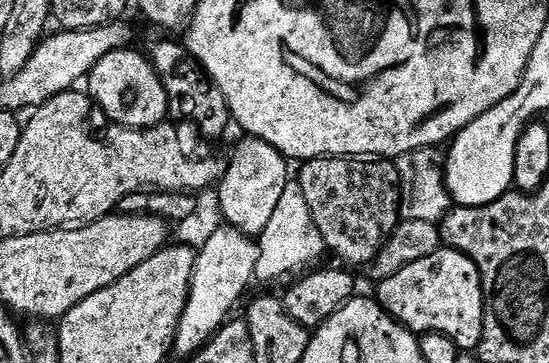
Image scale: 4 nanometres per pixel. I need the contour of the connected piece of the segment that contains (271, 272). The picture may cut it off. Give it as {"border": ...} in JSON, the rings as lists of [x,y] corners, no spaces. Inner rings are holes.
{"border":[[[286,181],[283,196],[279,196],[279,204],[275,204],[275,212],[271,212],[271,220],[267,220],[267,228],[255,242],[257,248],[256,277],[265,282],[273,282],[292,270],[300,271],[308,267],[320,254],[326,253],[323,236],[319,236],[319,228],[315,228],[315,220],[307,217],[303,188],[296,181]],[[300,266],[305,266],[301,267]]]}

